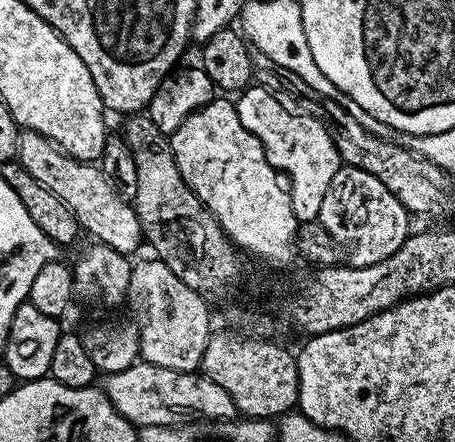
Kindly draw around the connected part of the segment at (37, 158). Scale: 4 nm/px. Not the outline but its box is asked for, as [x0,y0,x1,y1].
[16,130,143,256]

